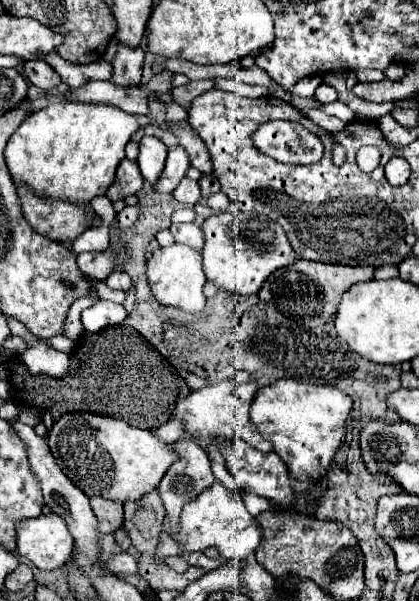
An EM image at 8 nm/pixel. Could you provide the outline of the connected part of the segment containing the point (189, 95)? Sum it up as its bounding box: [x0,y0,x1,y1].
[173,78,215,110]

